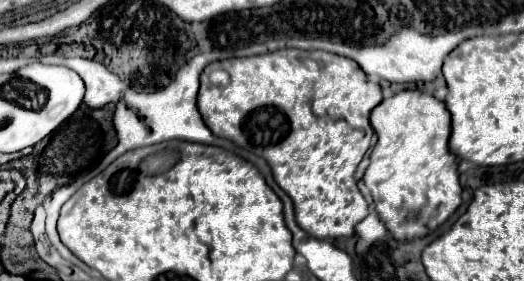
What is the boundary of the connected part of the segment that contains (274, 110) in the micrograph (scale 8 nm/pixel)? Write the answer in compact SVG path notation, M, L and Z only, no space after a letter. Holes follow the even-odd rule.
M277 50L263 56L231 58L209 64L201 74L197 108L213 134L263 156L271 166L275 182L291 196L295 220L301 230L315 238L353 236L355 226L367 216L367 202L353 178L373 136L369 124L371 110L383 100L381 88L369 82L359 64L329 52ZM211 70L225 70L229 76L209 76Z

